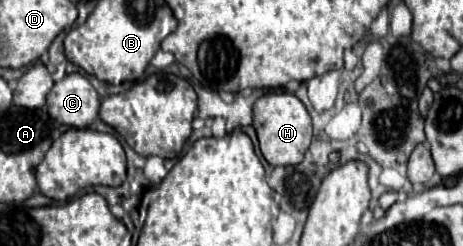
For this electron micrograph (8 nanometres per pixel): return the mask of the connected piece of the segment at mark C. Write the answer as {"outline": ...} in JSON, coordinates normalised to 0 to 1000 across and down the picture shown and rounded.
{"outline":[[[171,293],[145,301],[132,333],[119,333],[102,390],[106,472],[158,520],[188,520],[210,480],[214,423],[218,398],[210,366]]]}

